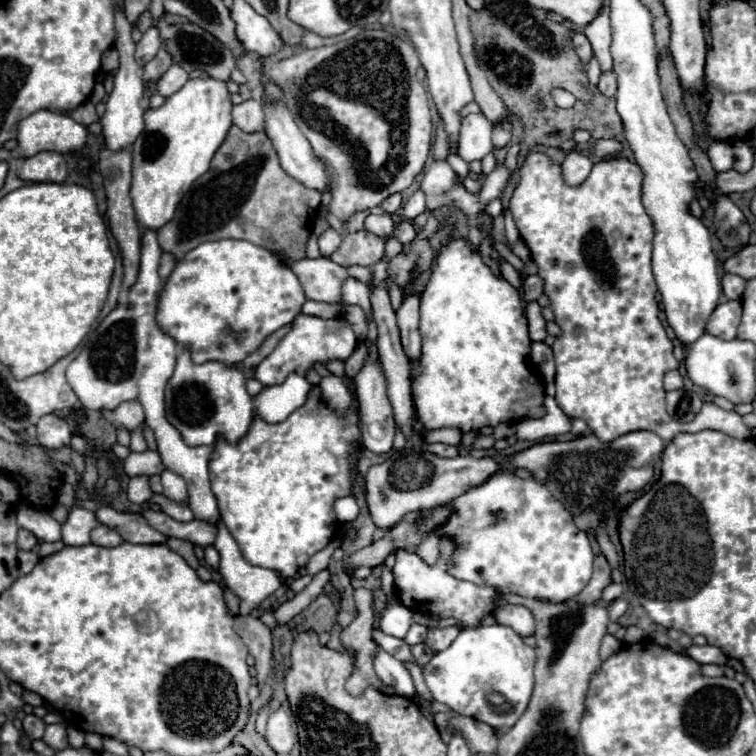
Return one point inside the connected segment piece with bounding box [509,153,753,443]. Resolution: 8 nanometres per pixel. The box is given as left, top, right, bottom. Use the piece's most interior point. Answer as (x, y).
(592, 243)

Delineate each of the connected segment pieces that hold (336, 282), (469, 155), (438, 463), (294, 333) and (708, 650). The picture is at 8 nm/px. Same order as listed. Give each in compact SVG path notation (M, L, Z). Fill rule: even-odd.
M327 257L319 259L285 259L287 267L295 271L299 283L305 289L307 299L339 303L341 283L347 279L347 269Z
M467 115L461 123L459 135L459 155L463 161L481 161L487 153L493 151L491 143L493 125L485 115Z
M407 443L401 453L393 453L385 463L369 467L365 475L371 519L379 529L391 529L409 513L419 513L423 509L447 503L455 499L455 495L463 495L467 487L479 487L479 483L485 483L499 469L501 465L491 457L475 459L471 455L459 455L455 459L443 459L429 453L425 447L413 447ZM379 491L383 501L379 499Z
M301 313L293 319L291 331L277 343L277 347L271 351L271 355L267 355L259 363L259 367L255 369L255 379L261 381L263 385L277 385L277 383L283 383L283 379L291 373L307 375L307 371L311 371L315 363L327 365L333 359L347 361L351 357L351 353L355 351L355 345L357 345L357 337L355 337L351 325L343 317L321 319L321 317Z
M691 645L687 647L687 655L699 663L715 663L715 665L725 665L727 663L727 655L723 655L723 651L719 651L719 647L715 645Z

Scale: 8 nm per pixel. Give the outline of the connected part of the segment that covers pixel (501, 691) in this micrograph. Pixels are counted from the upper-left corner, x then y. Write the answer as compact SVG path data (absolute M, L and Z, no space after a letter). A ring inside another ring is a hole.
M483 625L477 629L463 629L459 637L445 651L435 653L433 659L425 665L423 677L435 701L449 705L453 711L461 715L487 723L501 735L501 733L507 733L527 709L529 695L533 691L533 667L535 667L535 649L525 645L521 635L511 631L511 627Z

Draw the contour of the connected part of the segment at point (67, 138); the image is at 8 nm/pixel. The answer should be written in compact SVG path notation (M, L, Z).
M37 111L19 123L17 141L25 157L33 157L39 151L71 153L85 147L87 129L67 115Z

